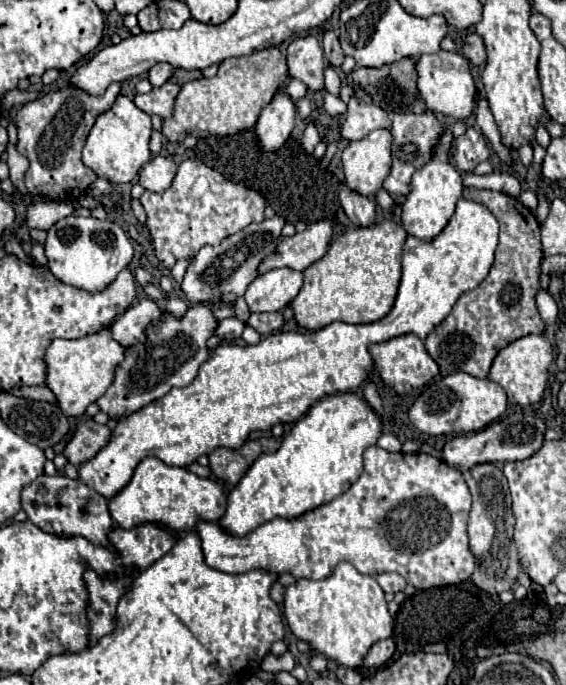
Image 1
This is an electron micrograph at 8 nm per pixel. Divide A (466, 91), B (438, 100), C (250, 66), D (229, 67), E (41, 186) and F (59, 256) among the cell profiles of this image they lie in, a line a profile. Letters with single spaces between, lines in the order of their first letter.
A B
C D
E
F

